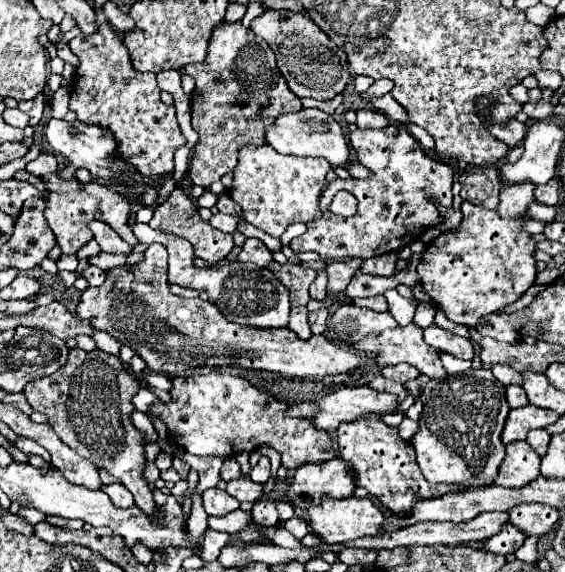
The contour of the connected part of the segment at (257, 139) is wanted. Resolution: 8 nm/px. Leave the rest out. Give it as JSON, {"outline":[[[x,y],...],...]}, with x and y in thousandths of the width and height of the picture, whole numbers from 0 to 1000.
{"outline":[[[389,38],[375,56],[365,105],[358,112],[333,112],[326,122],[347,143],[340,161],[340,224],[354,234],[333,308],[358,329],[368,329],[418,294],[418,273],[428,255],[464,255],[471,248],[467,224],[485,217],[492,199],[535,189],[531,171],[510,157],[471,70],[432,49],[428,38]]]}

